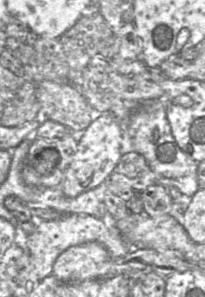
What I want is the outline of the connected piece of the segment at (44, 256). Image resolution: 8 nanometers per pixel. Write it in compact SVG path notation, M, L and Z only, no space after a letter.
M62 214L56 220L38 221L34 232L26 237L26 244L32 257L35 273L41 281L52 274L53 264L57 257L68 248L88 242L103 245L112 259L126 256L134 247L111 224L109 219L101 219L86 214Z

